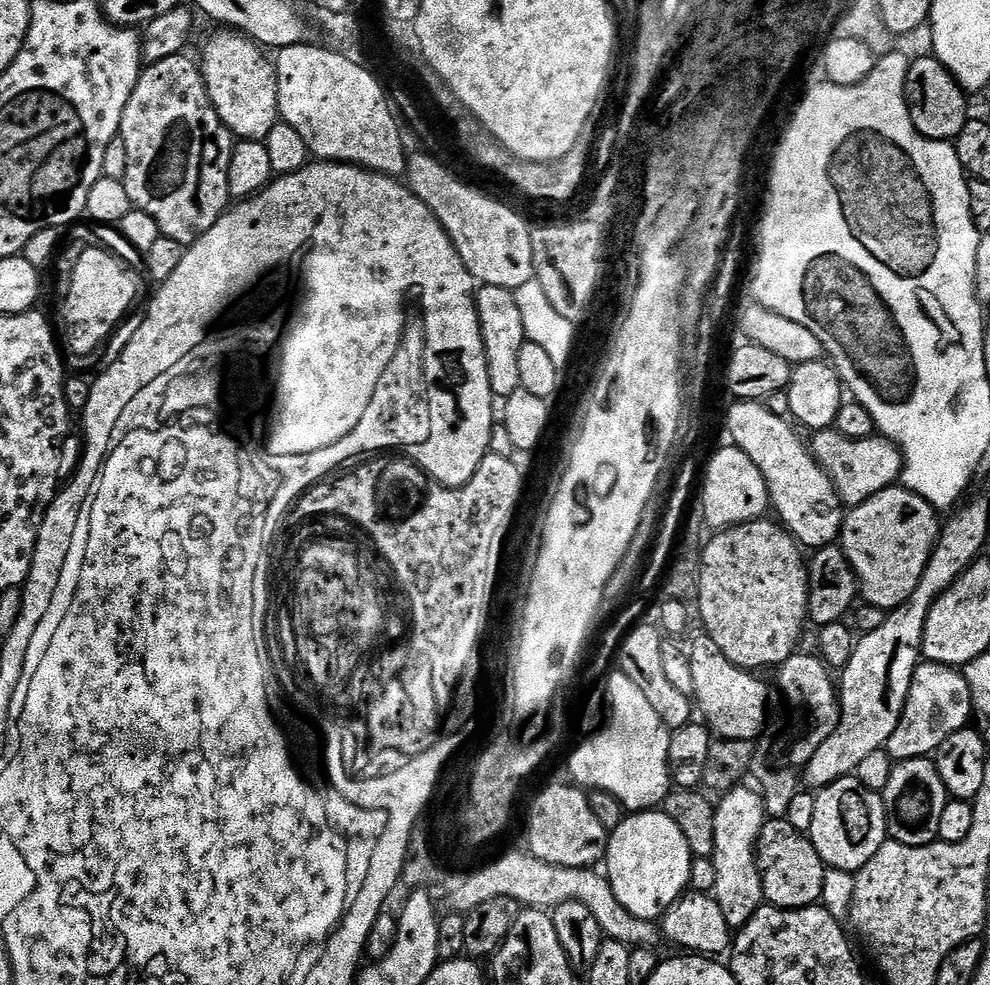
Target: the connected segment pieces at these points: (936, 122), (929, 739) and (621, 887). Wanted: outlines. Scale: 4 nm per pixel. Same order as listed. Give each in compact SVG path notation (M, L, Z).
M927 55L920 56L917 60L913 59L908 65L908 77L904 83L904 97L908 100L910 118L917 130L927 140L946 140L952 142L955 141L958 134L962 134L962 126L966 126L966 122L970 119L970 112L968 112L969 97L964 89L961 88L959 82L946 70L946 66L940 64L935 55Z
M920 662L912 676L912 685L904 713L900 715L894 734L890 734L886 751L893 761L931 757L937 748L958 730L969 727L974 716L973 685L951 664Z
M645 810L635 814L625 815L615 830L608 838L608 851L606 853L606 875L610 886L614 890L614 898L643 920L659 921L664 913L685 895L690 885L690 870L694 857L682 830L678 830L678 822L670 818L663 810Z

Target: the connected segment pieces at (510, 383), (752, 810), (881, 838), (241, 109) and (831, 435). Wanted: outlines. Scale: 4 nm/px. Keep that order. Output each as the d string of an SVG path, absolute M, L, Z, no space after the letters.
M489 284L477 287L476 313L480 319L492 395L496 398L506 398L510 394L514 394L514 390L520 388L522 374L520 373L518 354L526 342L524 327L522 326L522 314L518 311L515 291L502 286L490 286Z
M737 786L725 792L716 804L714 818L714 870L718 870L715 897L722 906L722 915L734 930L746 926L765 903L762 878L756 865L756 843L766 819L764 797L759 791L752 792L745 786Z
M851 775L843 776L833 784L827 784L825 788L815 793L815 797L814 822L810 833L814 850L818 850L821 860L828 868L837 868L853 874L859 872L866 866L866 862L870 862L870 858L874 858L874 854L878 854L878 850L889 839L883 795L879 791L868 789L855 775Z
M216 30L204 44L204 85L233 137L263 141L280 120L276 66L269 53L239 30Z
M835 427L813 431L811 436L812 457L828 471L828 477L849 509L874 498L874 494L893 487L901 479L904 454L893 440L886 440L879 434L855 440L844 436Z

